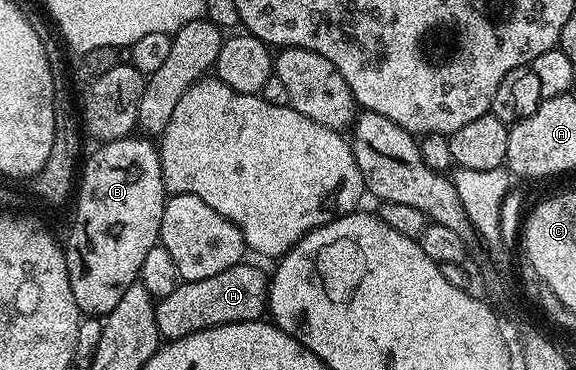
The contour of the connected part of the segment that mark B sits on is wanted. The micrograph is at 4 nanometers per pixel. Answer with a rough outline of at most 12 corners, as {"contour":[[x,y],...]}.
{"contour":[[150,138],[99,143],[65,239],[73,301],[106,317],[159,242]]}

